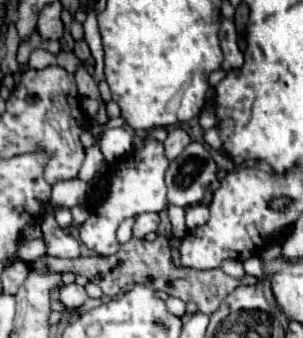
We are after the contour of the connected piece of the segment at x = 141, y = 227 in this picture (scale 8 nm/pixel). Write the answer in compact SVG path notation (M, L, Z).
M139 214L135 218L133 238L145 238L147 234L157 230L157 224L159 224L159 216L157 214Z

